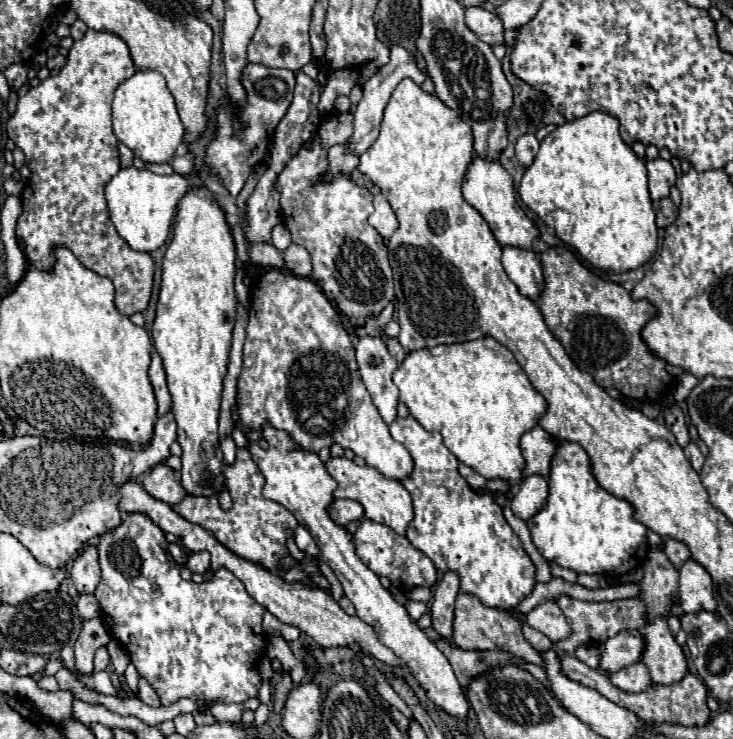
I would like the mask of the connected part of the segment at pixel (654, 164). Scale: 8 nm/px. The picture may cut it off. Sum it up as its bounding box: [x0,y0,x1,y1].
[646,158,676,200]

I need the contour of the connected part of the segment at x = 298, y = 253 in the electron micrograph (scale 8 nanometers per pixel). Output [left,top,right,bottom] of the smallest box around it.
[284,244,312,276]

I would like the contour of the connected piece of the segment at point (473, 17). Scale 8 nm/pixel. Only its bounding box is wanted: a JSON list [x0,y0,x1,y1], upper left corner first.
[466,8,504,44]

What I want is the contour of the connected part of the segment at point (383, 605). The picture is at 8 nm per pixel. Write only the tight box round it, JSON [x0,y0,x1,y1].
[246,428,470,718]

